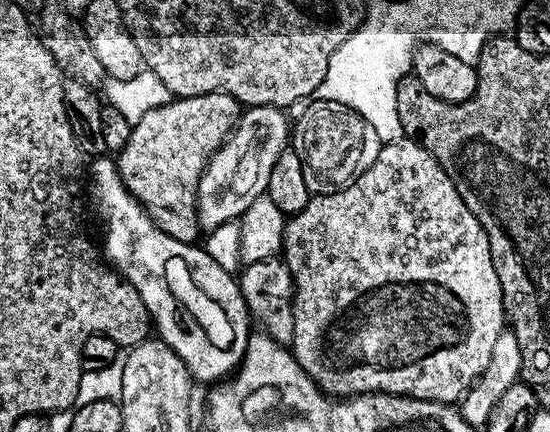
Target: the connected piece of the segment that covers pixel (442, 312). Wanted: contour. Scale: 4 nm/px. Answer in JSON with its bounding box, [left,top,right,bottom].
[283,136,507,403]

